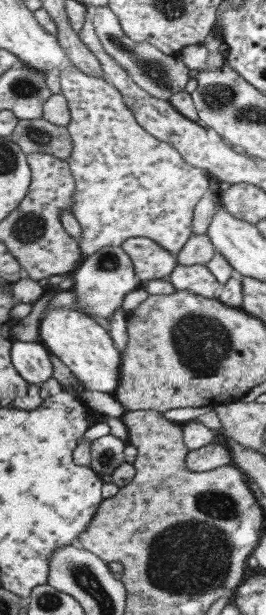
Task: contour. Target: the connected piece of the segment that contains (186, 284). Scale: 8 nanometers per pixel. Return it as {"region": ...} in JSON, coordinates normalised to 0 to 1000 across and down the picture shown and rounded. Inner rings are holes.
{"region":[[[767,429],[669,431],[639,450],[669,473],[695,472],[767,485],[808,483],[831,468]]]}

